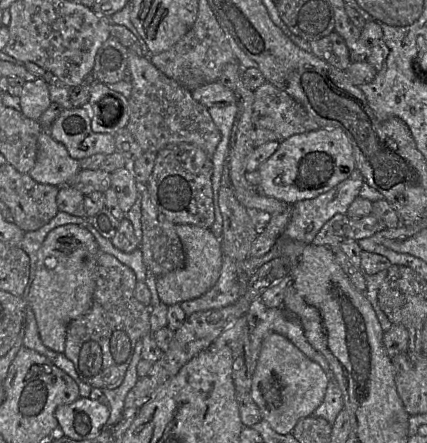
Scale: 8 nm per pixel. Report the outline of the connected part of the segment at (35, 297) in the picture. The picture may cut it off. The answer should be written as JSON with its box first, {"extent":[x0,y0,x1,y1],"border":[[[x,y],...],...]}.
{"extent":[27,224,99,353],"border":[[[76,224],[59,226],[50,231],[38,250],[36,274],[27,303],[34,312],[42,343],[55,352],[64,353],[68,324],[91,309],[99,251],[93,234]]]}

